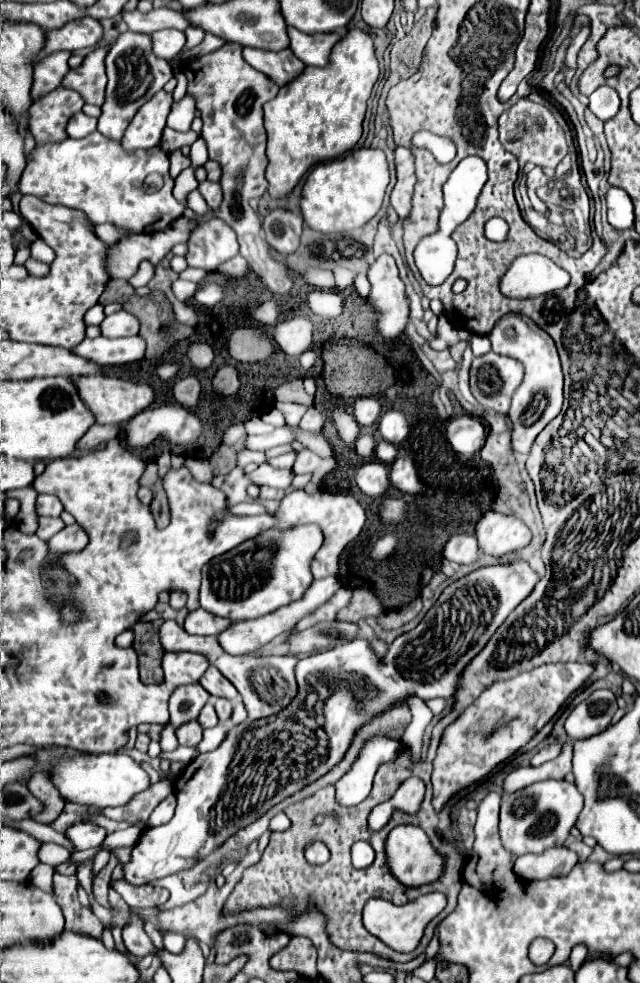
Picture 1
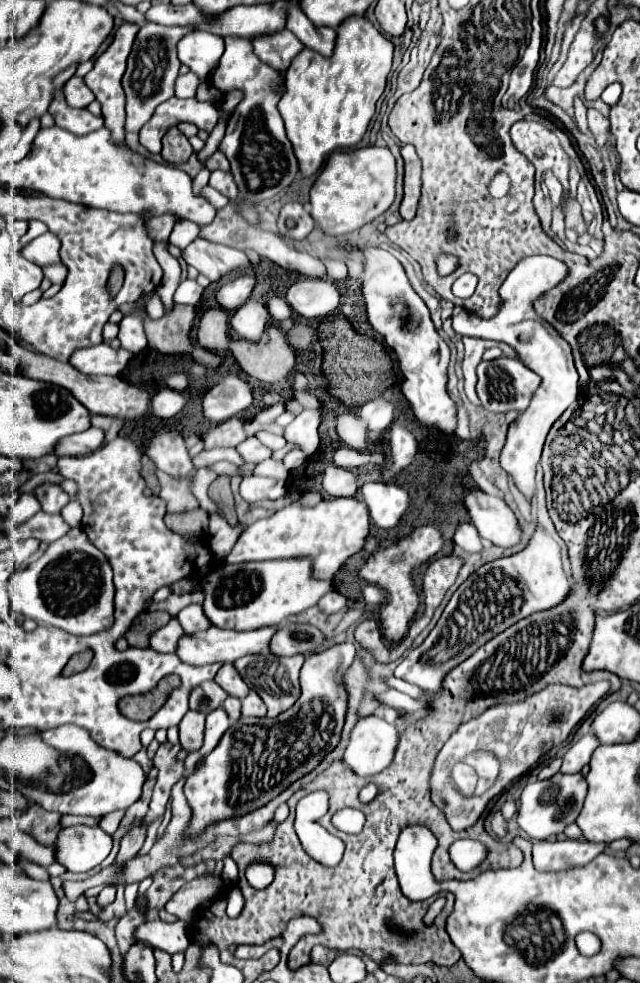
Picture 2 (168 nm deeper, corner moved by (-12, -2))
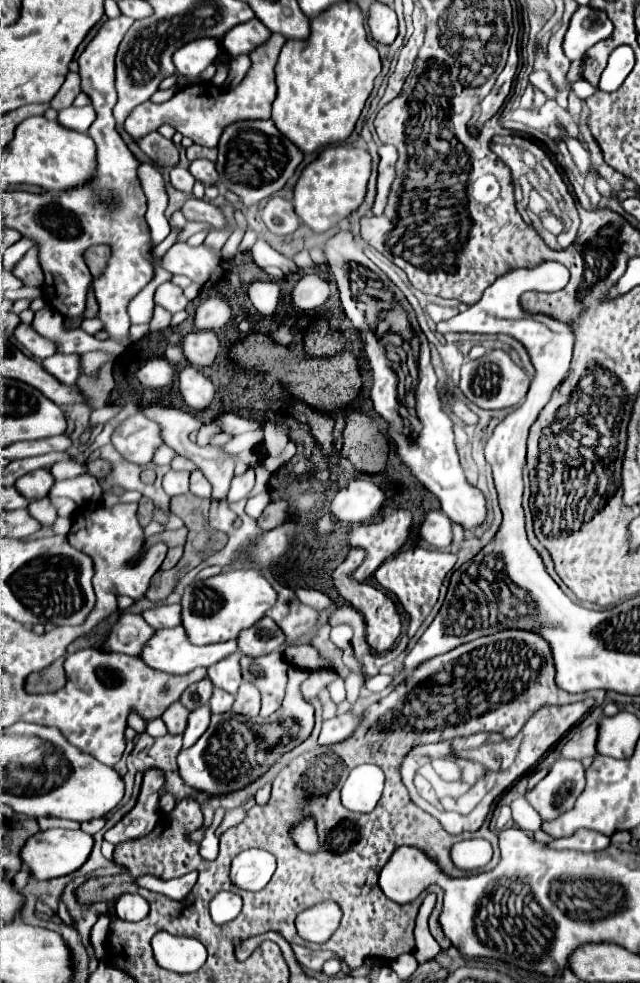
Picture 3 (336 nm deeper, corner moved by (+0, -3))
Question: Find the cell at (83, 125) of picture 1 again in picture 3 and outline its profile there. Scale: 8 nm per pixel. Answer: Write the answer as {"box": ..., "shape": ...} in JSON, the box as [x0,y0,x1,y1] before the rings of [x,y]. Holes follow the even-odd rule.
{"box":[59,104,95,131],"shape":[[[90,104],[85,107],[74,105],[59,111],[59,123],[73,131],[87,131],[95,121],[95,110]]]}

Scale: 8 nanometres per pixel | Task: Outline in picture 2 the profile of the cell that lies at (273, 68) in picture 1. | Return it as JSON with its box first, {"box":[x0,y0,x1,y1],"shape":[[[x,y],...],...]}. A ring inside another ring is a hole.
{"box":[253,32,303,70],"shape":[[[289,32],[285,34],[273,34],[273,38],[257,38],[253,42],[253,52],[271,68],[275,70],[287,70],[293,62],[293,58],[303,52],[303,44]]]}

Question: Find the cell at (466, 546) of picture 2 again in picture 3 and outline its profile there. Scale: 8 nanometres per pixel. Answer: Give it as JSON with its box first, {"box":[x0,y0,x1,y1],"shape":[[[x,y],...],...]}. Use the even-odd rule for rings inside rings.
{"box":[419,511,451,547],"shape":[[[429,511],[419,535],[433,547],[447,547],[451,543],[451,521],[443,511]]]}

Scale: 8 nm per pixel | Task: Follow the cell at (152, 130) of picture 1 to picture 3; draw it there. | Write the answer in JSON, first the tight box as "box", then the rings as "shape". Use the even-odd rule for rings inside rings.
{"box":[125,33,285,147],"shape":[[[271,33],[271,37],[263,45],[255,47],[249,53],[251,63],[253,63],[251,69],[247,71],[243,81],[233,89],[227,89],[227,87],[219,89],[213,83],[193,83],[193,85],[179,89],[165,103],[155,105],[151,101],[145,101],[145,103],[137,105],[125,121],[127,133],[137,141],[143,135],[169,123],[175,131],[193,139],[193,143],[205,145],[205,147],[217,147],[219,137],[227,125],[237,123],[237,121],[269,119],[271,117],[271,103],[275,99],[275,71],[273,71],[273,67],[277,63],[277,55],[279,55],[283,43],[285,43],[283,35]]]}

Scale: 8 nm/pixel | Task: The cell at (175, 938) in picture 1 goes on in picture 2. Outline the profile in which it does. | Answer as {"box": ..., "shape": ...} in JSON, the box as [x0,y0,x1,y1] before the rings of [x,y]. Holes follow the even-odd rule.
{"box":[135,920,191,954],"shape":[[[153,920],[139,926],[135,936],[137,940],[147,940],[149,944],[163,952],[177,954],[185,952],[191,944],[191,924],[185,920],[177,920],[171,924],[163,920]]]}

